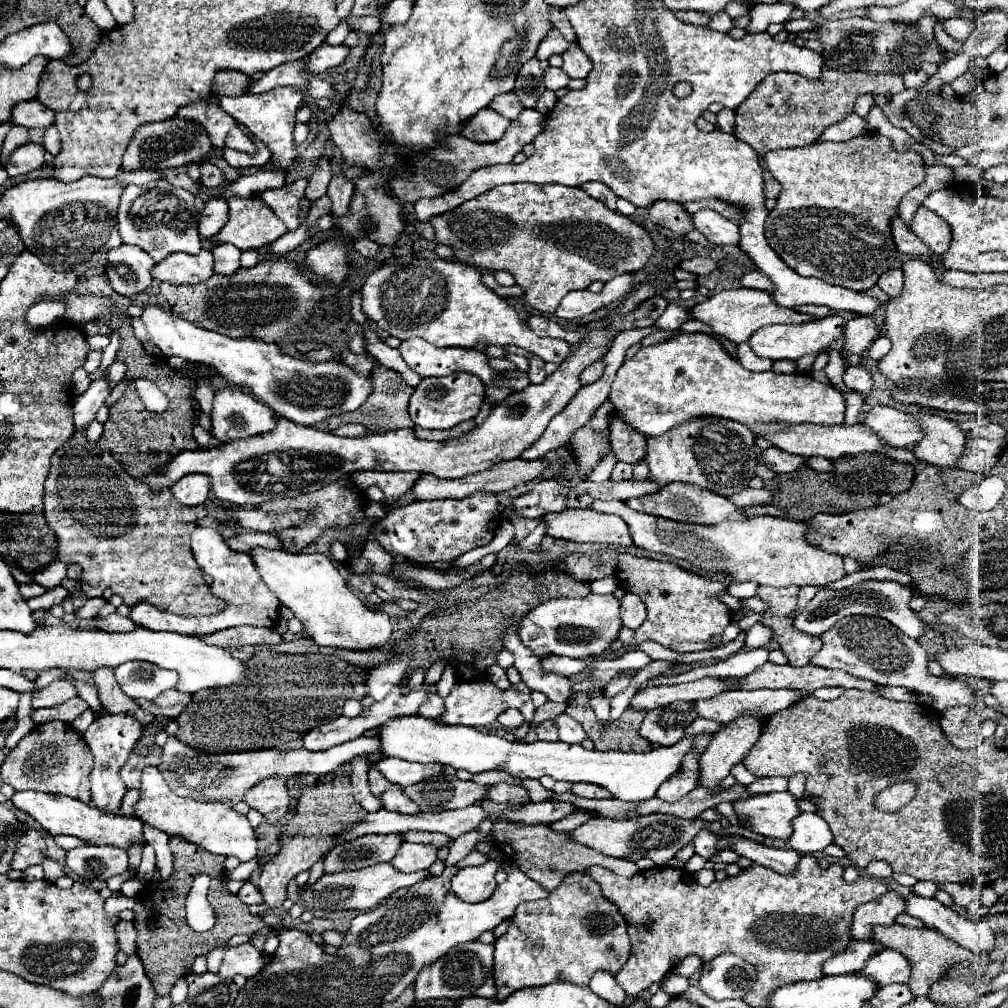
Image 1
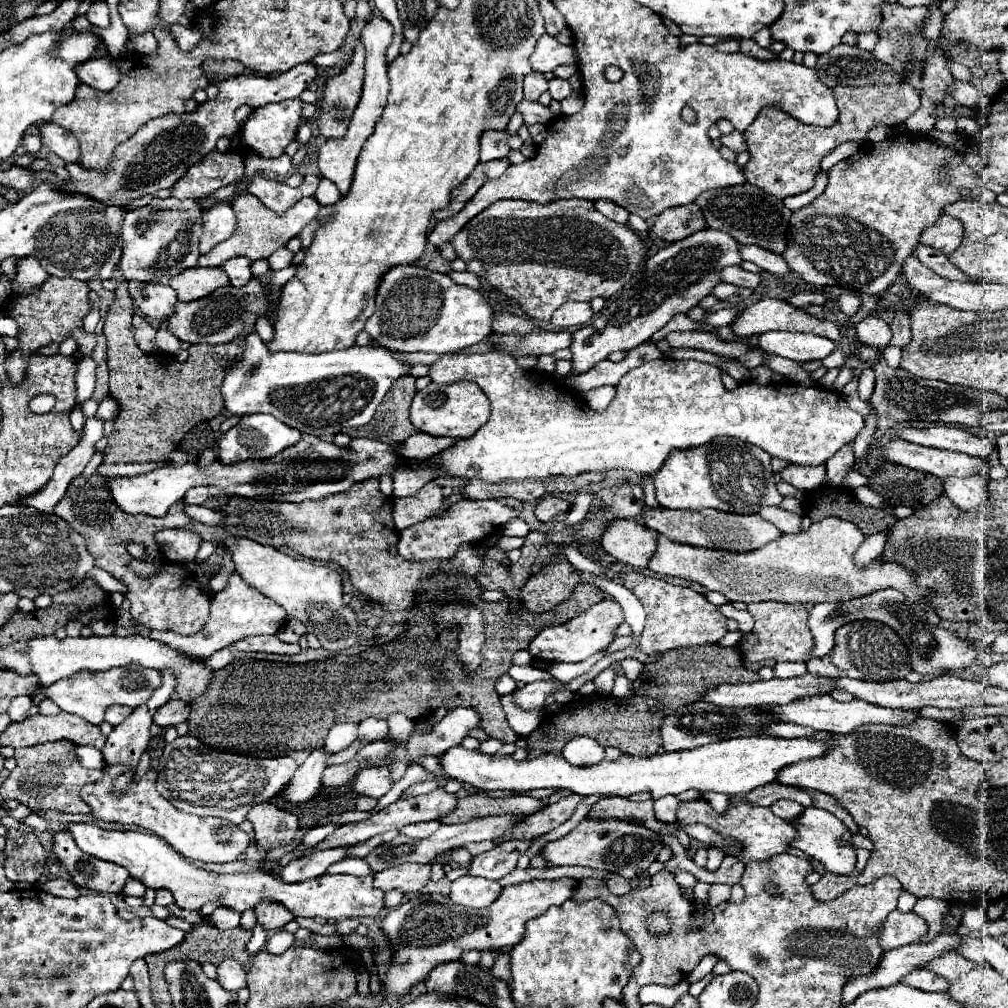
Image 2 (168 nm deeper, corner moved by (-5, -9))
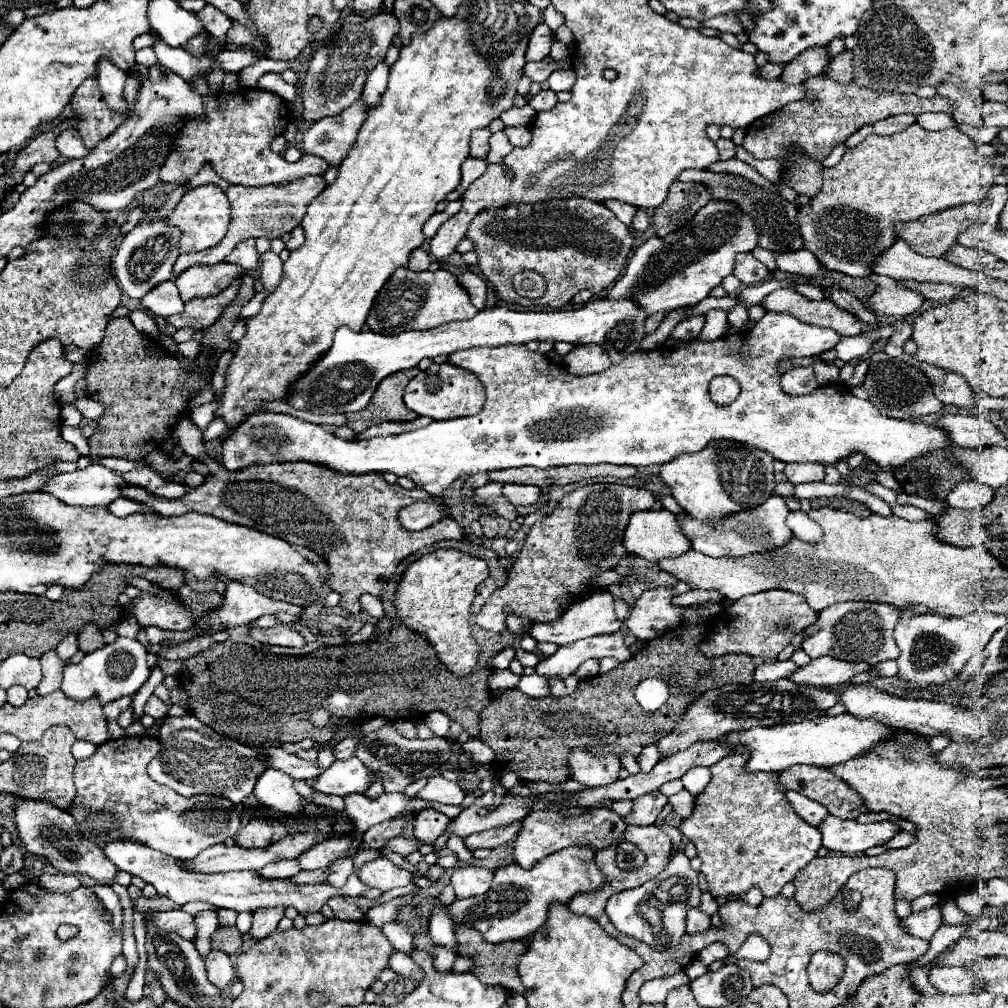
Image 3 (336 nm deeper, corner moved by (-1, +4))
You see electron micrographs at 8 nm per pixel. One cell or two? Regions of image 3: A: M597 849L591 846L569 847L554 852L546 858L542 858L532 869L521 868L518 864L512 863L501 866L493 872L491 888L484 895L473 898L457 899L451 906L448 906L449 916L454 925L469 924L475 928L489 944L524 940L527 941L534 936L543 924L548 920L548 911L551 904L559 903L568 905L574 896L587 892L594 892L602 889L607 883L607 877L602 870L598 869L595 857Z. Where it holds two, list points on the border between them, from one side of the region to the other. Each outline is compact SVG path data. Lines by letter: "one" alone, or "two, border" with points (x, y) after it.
A: one

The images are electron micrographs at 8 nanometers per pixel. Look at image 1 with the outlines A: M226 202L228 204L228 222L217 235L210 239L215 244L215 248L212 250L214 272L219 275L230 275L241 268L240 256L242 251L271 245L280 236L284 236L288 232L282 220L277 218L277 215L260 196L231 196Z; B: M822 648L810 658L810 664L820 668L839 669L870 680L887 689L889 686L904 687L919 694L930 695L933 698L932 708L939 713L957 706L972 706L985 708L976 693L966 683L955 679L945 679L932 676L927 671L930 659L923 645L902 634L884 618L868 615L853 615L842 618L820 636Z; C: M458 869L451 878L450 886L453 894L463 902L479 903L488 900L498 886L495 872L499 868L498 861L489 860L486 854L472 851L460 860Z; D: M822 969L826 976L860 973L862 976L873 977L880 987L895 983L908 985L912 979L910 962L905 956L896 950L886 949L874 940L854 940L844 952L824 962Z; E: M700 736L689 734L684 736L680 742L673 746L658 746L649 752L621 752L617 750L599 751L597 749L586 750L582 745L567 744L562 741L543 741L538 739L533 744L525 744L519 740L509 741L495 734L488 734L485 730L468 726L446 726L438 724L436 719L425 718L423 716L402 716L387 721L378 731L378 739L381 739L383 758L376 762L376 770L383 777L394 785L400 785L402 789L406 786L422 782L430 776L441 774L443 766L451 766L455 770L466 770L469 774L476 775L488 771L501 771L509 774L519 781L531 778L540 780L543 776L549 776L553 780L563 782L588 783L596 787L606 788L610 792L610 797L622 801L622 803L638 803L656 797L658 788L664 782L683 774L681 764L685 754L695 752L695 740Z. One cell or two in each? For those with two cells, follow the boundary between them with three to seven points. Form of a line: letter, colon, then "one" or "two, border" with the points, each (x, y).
A: two, border (215, 245), (229, 242), (241, 251)
B: one
C: two, border (488, 860), (478, 865), (467, 865), (458, 868)
D: two, border (885, 949), (874, 953), (863, 965), (860, 972)
E: two, border (383, 755), (401, 757), (409, 761), (433, 762), (443, 765)

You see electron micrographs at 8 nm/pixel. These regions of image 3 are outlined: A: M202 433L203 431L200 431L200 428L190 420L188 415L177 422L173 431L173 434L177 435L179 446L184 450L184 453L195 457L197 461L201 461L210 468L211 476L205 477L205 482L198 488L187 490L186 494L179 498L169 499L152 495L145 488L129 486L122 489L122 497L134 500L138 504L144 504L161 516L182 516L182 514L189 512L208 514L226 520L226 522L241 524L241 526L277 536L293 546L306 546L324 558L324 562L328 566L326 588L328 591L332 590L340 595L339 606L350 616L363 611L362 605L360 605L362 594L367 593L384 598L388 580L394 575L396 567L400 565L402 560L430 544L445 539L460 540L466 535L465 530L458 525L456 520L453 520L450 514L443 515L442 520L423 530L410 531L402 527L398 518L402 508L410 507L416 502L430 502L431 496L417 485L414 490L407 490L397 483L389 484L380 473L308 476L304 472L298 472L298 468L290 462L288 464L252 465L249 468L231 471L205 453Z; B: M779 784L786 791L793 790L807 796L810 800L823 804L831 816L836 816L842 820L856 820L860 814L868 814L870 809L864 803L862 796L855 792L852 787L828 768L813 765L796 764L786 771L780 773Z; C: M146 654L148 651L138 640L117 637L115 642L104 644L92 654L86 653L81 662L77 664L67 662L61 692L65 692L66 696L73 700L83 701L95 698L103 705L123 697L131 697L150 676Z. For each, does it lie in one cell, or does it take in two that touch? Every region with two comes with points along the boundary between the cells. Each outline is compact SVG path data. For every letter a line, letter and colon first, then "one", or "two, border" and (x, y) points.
A: one
B: one
C: one

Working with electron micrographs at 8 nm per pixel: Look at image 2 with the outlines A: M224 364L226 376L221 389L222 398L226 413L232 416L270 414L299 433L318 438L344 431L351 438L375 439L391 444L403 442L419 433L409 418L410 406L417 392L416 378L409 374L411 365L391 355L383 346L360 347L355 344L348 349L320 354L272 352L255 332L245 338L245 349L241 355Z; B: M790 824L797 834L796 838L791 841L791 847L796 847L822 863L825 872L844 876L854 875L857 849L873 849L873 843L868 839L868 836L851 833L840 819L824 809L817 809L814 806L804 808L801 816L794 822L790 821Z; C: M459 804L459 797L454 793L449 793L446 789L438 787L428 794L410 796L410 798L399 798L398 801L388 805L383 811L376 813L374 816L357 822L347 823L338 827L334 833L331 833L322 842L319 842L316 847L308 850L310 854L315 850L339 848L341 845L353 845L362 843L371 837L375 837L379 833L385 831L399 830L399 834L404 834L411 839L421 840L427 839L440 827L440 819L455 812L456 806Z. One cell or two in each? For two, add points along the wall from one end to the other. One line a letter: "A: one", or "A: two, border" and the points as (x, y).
A: two, border (409, 374), (400, 376), (392, 383), (366, 424), (346, 427), (343, 430)
B: two, border (851, 833), (847, 839), (839, 837), (836, 841), (842, 845), (848, 844), (856, 850)
C: two, border (438, 820), (433, 819), (409, 823), (398, 829)

